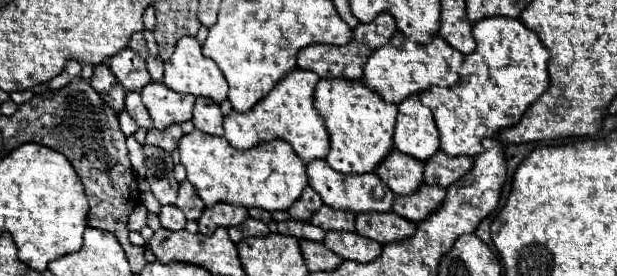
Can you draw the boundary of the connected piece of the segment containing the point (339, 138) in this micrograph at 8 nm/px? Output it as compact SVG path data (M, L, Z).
M321 78L315 86L315 110L325 118L323 122L329 132L327 164L341 174L373 172L373 168L393 148L397 106L393 102L385 102L363 80Z

